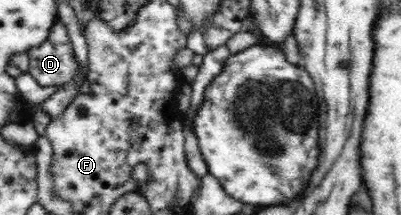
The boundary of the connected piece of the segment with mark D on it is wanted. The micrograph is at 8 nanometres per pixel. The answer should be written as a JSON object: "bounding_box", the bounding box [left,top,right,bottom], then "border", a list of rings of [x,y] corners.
{"bounding_box":[28,23,77,87],"border":[[[56,23],[50,28],[47,39],[28,53],[28,73],[43,87],[62,87],[77,74],[77,61],[67,29]]]}

